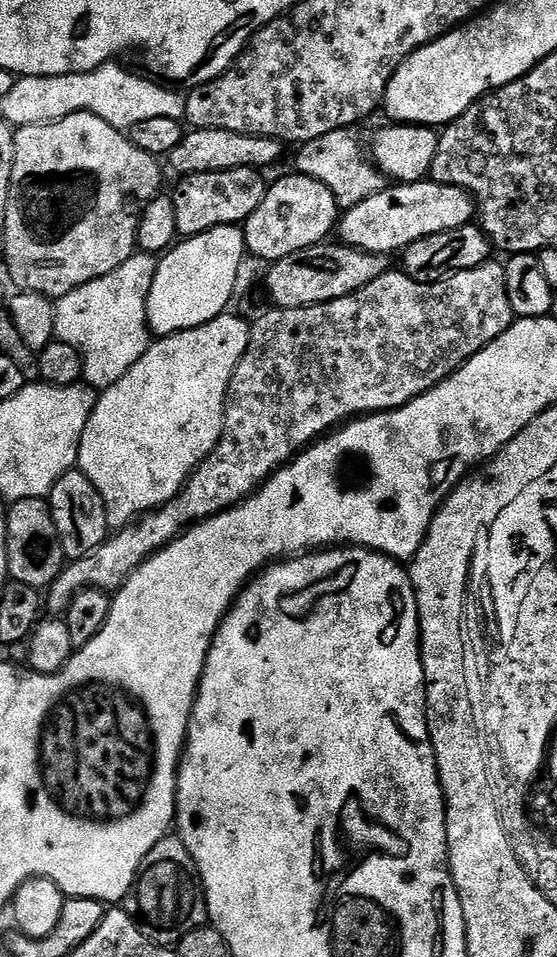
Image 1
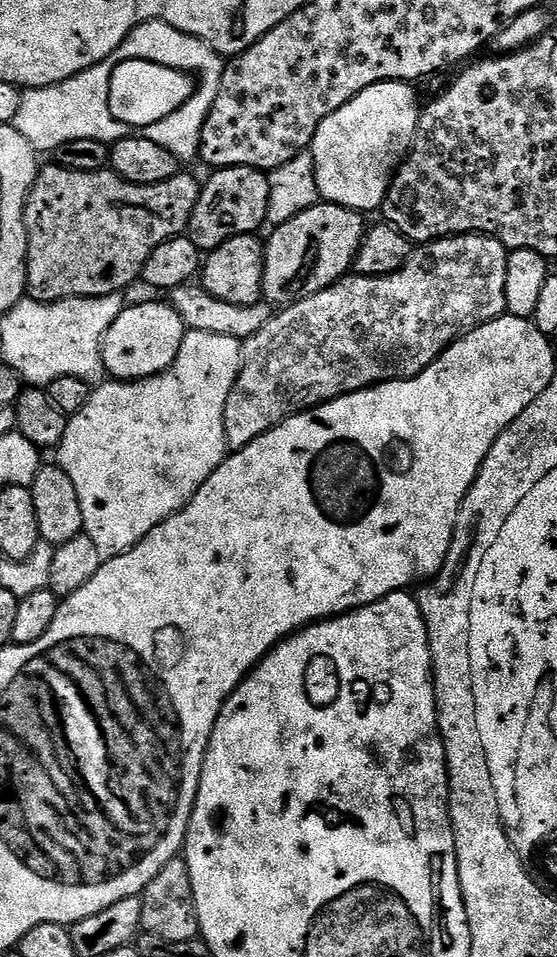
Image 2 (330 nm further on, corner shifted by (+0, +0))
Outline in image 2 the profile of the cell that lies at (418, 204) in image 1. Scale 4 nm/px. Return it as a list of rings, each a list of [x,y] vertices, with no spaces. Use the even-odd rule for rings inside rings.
[[[317,202],[310,210],[279,225],[264,244],[263,299],[276,306],[295,304],[349,275],[366,231],[361,213]]]

